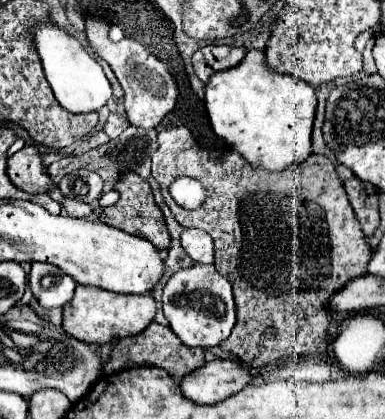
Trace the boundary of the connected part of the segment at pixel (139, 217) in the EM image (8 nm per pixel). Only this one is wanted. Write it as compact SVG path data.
M130 171L130 173L124 173L114 183L114 189L120 193L120 199L116 201L116 205L102 211L100 221L110 225L110 227L118 227L126 233L132 233L132 235L138 235L138 237L144 237L144 239L152 241L158 251L168 249L170 247L170 233L168 233L168 227L166 227L162 209L154 201L154 195L152 195L152 189L150 189L148 181L142 179L140 175L136 175L134 171Z

